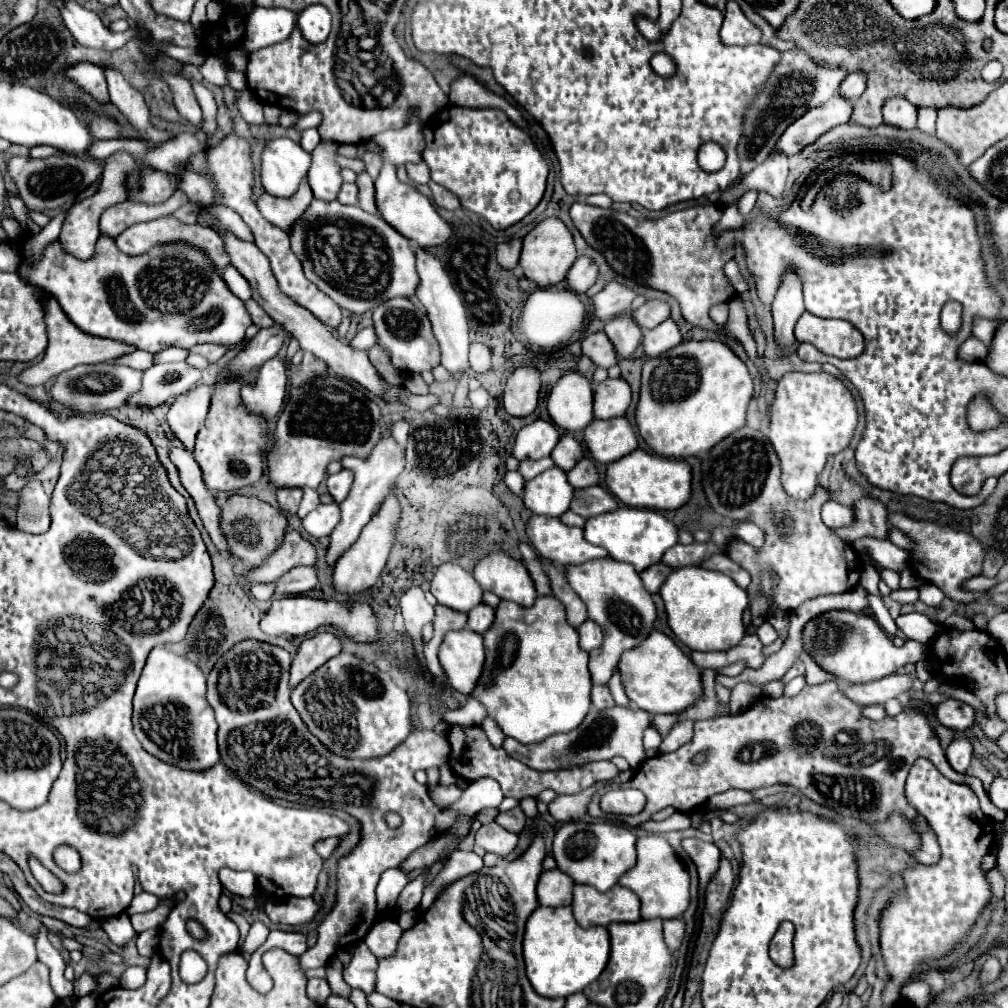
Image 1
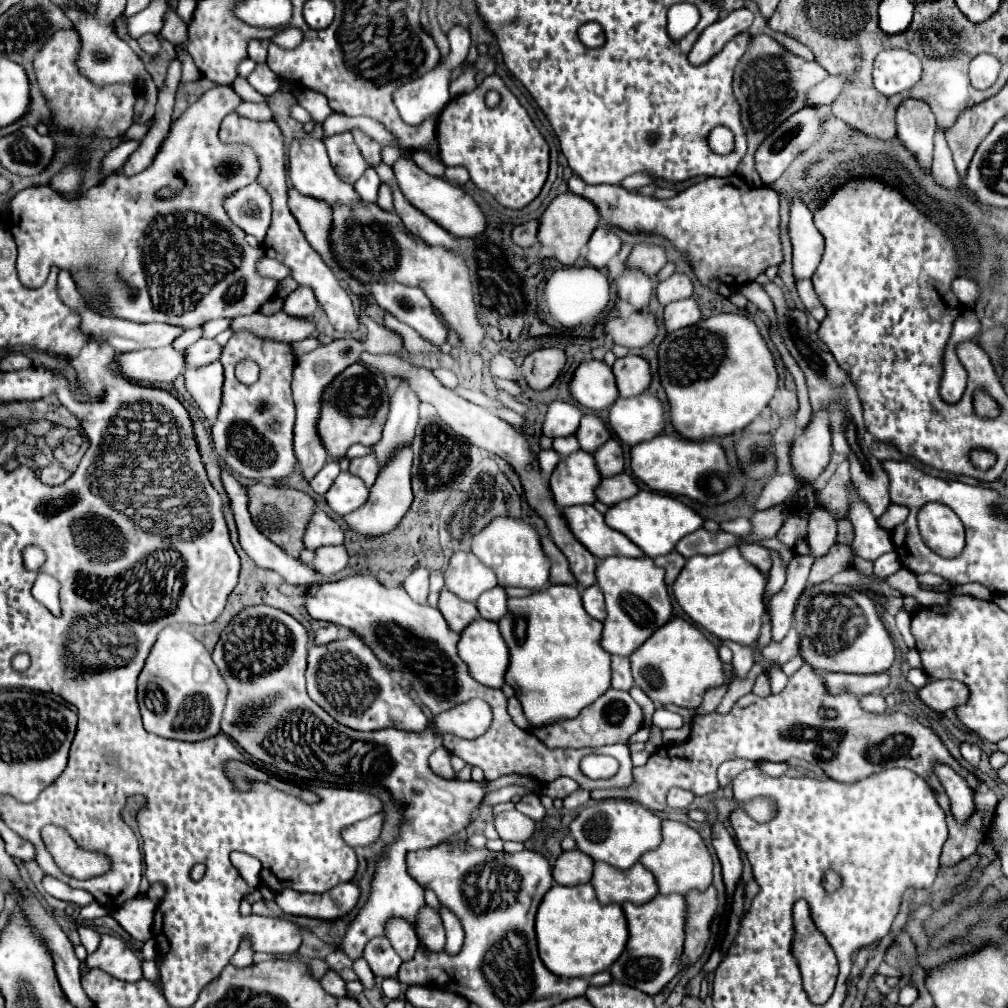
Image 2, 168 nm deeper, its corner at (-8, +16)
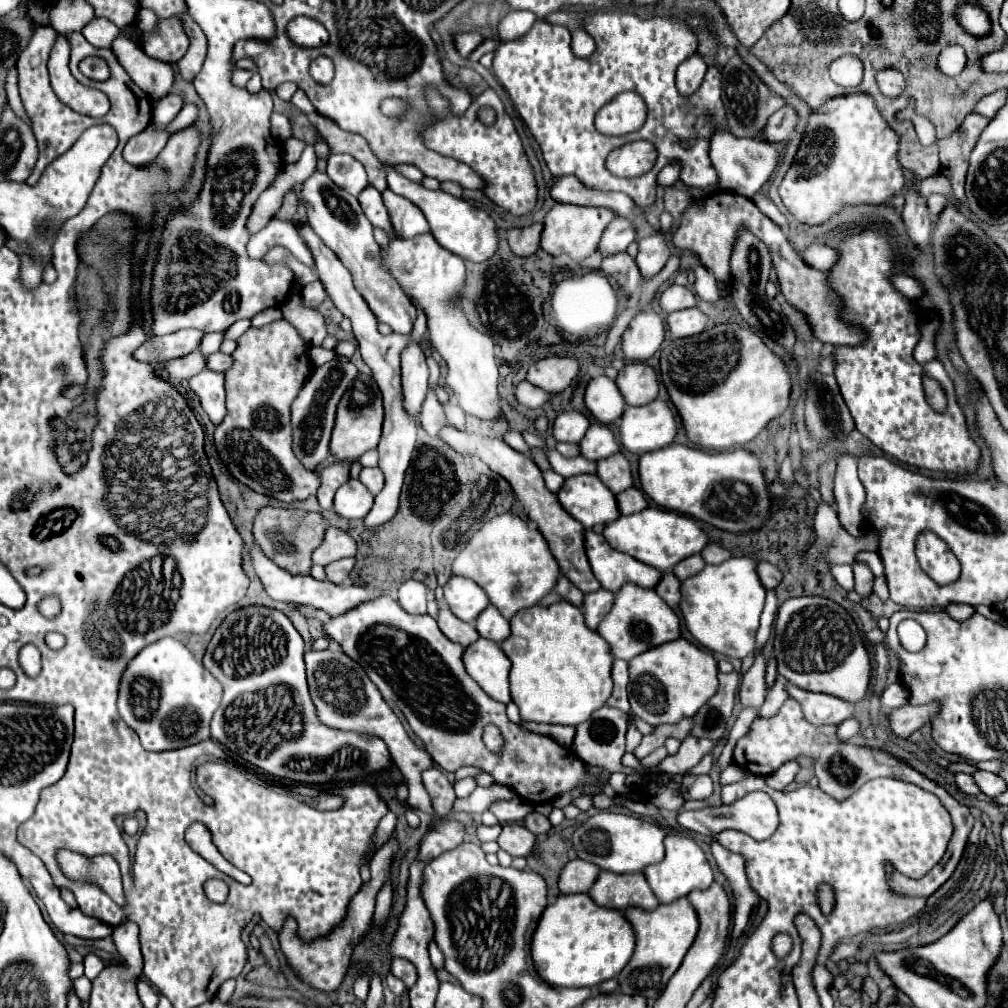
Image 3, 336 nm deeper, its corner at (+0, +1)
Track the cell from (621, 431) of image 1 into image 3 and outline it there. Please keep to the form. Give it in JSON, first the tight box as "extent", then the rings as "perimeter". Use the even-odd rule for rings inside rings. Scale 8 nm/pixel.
{"extent":[618,399,676,455],"perimeter":[[[656,399],[644,407],[626,407],[618,429],[622,447],[640,455],[672,443],[676,435],[676,417],[668,403]]]}

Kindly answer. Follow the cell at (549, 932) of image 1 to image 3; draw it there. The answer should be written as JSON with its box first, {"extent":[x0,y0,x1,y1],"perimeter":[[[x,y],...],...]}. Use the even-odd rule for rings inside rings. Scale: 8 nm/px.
{"extent":[530,893,634,987],"perimeter":[[[584,893],[580,895],[558,895],[552,905],[544,909],[538,919],[538,925],[532,933],[530,953],[534,959],[536,973],[544,983],[552,987],[594,987],[602,981],[616,977],[634,951],[634,931],[632,925],[624,919],[620,911],[604,911],[604,907],[596,907],[592,899]]]}

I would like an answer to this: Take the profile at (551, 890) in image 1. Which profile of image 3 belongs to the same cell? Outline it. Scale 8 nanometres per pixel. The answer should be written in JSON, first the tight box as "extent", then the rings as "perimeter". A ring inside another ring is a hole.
{"extent":[558,859,600,895],"perimeter":[[[574,859],[568,861],[564,865],[564,869],[560,871],[560,879],[558,879],[558,889],[564,895],[572,895],[572,893],[588,893],[592,883],[596,881],[596,875],[600,873],[600,869],[594,863],[588,863],[584,859]]]}

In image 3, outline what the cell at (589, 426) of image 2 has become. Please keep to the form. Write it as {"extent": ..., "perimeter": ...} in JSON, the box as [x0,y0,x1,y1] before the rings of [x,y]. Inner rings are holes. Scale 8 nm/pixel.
{"extent":[580,423,620,461],"perimeter":[[[592,423],[584,439],[580,441],[580,455],[590,461],[600,461],[618,451],[620,451],[620,445],[614,439],[612,431],[600,423]]]}

